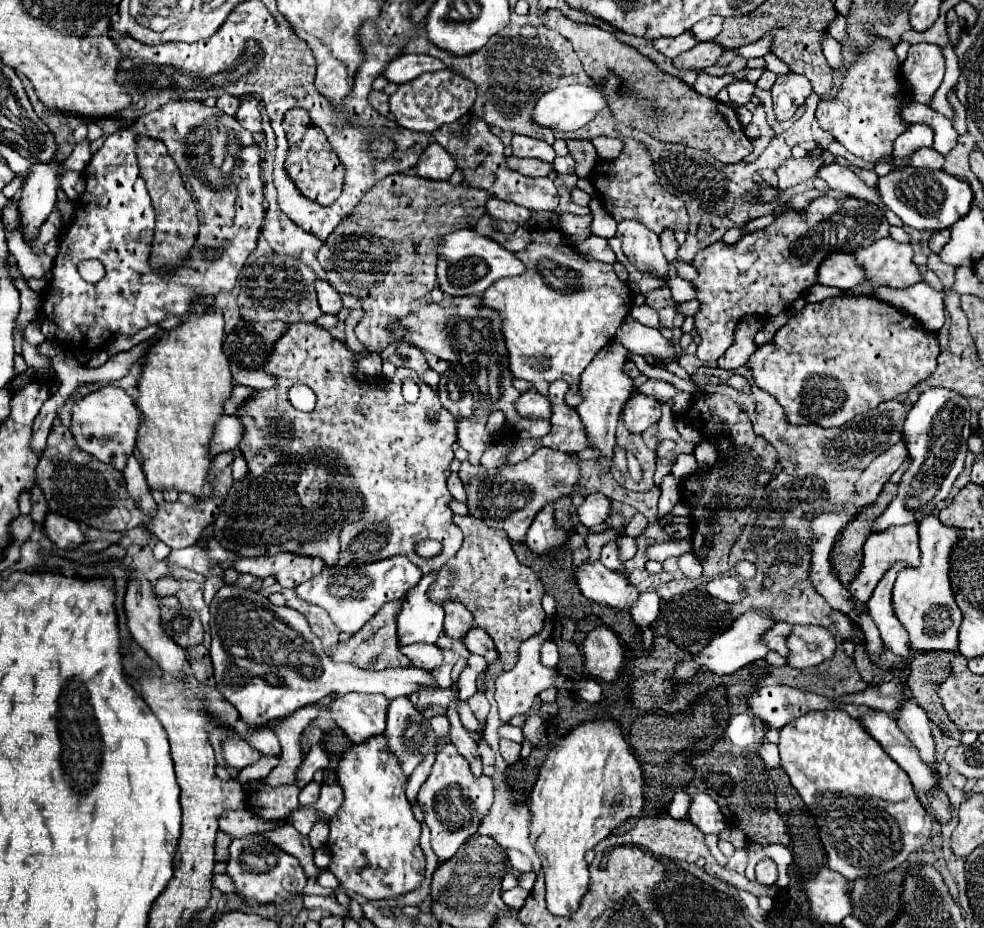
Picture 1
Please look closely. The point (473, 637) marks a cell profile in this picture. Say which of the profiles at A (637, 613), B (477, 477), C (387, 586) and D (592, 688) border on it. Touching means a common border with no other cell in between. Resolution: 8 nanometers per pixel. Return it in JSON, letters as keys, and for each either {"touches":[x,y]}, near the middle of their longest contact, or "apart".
{"A":"apart","B":"apart","C":"apart","D":"apart"}

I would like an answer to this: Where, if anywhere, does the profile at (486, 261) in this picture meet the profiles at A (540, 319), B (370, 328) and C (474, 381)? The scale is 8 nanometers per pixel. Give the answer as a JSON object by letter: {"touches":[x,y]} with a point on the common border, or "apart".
{"A":{"touches":[507,276]},"B":{"touches":[436,248]},"C":{"touches":[462,296]}}

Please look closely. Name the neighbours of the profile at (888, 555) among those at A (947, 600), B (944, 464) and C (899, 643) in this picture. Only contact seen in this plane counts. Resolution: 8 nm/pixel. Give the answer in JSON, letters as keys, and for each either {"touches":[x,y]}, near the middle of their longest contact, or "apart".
{"A":{"touches":[918,547]},"B":{"touches":[895,525]},"C":{"touches":[885,573]}}

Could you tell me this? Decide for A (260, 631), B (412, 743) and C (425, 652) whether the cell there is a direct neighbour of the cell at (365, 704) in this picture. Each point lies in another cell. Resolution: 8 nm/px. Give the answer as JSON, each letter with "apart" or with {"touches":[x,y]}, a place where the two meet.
{"A":{"touches":[365,693]},"B":{"touches":[386,715]},"C":"apart"}

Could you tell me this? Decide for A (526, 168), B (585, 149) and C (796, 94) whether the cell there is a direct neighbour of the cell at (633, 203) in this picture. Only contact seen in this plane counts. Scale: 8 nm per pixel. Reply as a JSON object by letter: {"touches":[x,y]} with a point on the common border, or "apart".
{"A":"apart","B":{"touches":[592,168]},"C":"apart"}

